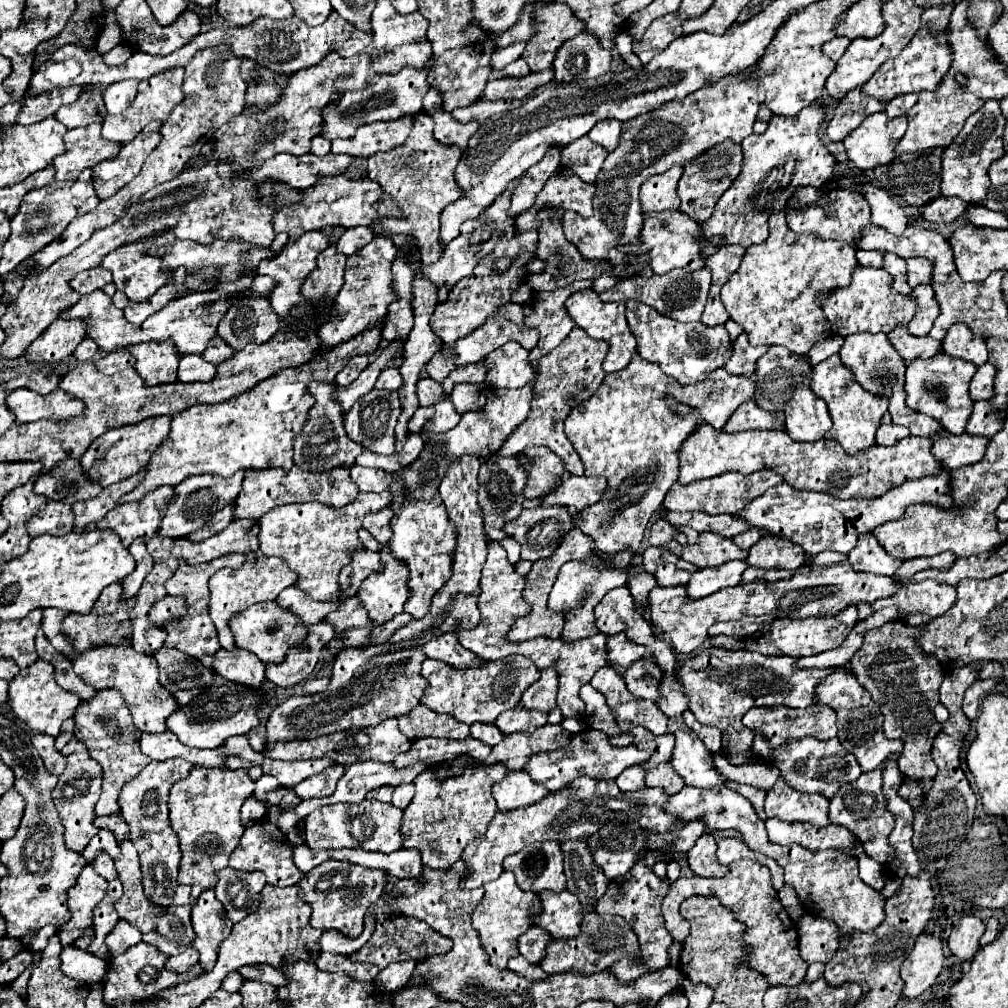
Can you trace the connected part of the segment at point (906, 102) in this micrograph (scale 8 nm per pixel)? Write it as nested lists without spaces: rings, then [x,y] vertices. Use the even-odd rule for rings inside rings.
[[[917,93],[899,95],[899,97],[895,97],[891,103],[887,103],[885,113],[887,113],[889,117],[901,117],[901,115],[905,115],[915,103],[917,103]]]

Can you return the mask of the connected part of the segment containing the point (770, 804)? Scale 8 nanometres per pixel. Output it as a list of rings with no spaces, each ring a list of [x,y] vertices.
[[[783,779],[765,797],[765,815],[777,817],[787,823],[807,821],[815,827],[825,827],[829,823],[829,801],[819,793],[799,793],[791,789]]]

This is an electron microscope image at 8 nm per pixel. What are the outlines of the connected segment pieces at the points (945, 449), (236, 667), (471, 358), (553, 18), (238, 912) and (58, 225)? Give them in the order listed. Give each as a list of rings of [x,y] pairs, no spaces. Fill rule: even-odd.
[[[939,431],[939,435],[931,437],[933,447],[931,453],[947,467],[947,469],[959,469],[963,465],[971,465],[983,459],[987,449],[987,437],[975,437],[975,435],[951,435],[947,431]]]
[[[235,647],[235,651],[219,649],[215,653],[213,669],[215,669],[215,673],[223,675],[225,679],[253,687],[253,689],[261,689],[261,683],[265,679],[263,661],[255,659],[255,655],[251,655],[251,651],[243,651],[239,647]]]
[[[507,303],[503,307],[499,307],[483,327],[475,329],[471,335],[459,339],[459,343],[455,343],[455,347],[447,347],[445,343],[441,345],[441,351],[447,351],[447,355],[455,355],[455,363],[457,367],[465,367],[465,365],[471,365],[471,363],[477,363],[477,361],[483,361],[491,351],[495,351],[497,347],[505,345],[507,341],[517,341],[521,343],[527,351],[533,349],[537,345],[537,339],[539,339],[539,333],[535,329],[529,329],[525,327],[523,323],[523,305],[519,303]]]
[[[549,3],[545,7],[539,7],[535,11],[535,19],[537,31],[523,51],[523,59],[527,61],[531,73],[549,69],[555,59],[555,51],[567,39],[583,31],[583,21],[575,19],[571,9],[563,3]]]
[[[225,867],[221,871],[215,871],[217,885],[215,895],[223,903],[227,917],[233,923],[239,923],[249,913],[257,911],[261,889],[265,887],[265,875],[259,871],[237,871],[231,867]]]
[[[77,179],[73,185],[67,185],[67,183],[57,183],[55,187],[51,189],[33,189],[29,191],[27,195],[27,205],[19,207],[19,211],[23,209],[25,215],[21,215],[17,219],[17,223],[25,223],[29,225],[29,231],[25,227],[25,233],[23,233],[23,239],[29,241],[29,245],[33,241],[37,241],[37,235],[41,237],[43,231],[45,231],[45,239],[47,243],[51,243],[57,235],[61,235],[65,231],[65,227],[79,215],[85,215],[87,211],[93,211],[99,203],[99,197],[95,195],[95,189],[93,189],[93,181],[83,181],[83,179]]]

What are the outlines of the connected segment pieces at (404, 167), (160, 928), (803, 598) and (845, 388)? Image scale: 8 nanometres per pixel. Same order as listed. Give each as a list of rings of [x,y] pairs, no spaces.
[[[425,111],[413,117],[413,129],[407,143],[395,147],[395,151],[379,151],[367,159],[369,179],[377,181],[387,195],[399,203],[399,211],[403,211],[403,219],[383,219],[379,227],[375,227],[375,235],[411,235],[417,239],[421,249],[421,263],[435,263],[443,249],[439,245],[439,213],[455,199],[461,197],[461,189],[455,183],[453,171],[459,163],[461,149],[455,145],[441,145],[433,139],[433,117]]]
[[[113,815],[113,817],[97,817],[95,825],[101,829],[109,829],[115,833],[117,839],[125,839],[119,847],[121,847],[121,855],[115,859],[115,869],[123,881],[123,897],[115,903],[115,911],[119,913],[121,919],[125,919],[127,923],[131,923],[133,927],[139,927],[143,933],[143,941],[151,943],[153,947],[157,947],[159,951],[163,951],[165,955],[179,955],[181,951],[185,951],[191,943],[191,939],[195,937],[193,927],[191,927],[191,905],[183,905],[183,907],[159,907],[155,903],[151,903],[145,893],[143,893],[143,883],[141,883],[141,871],[139,871],[139,859],[137,859],[137,851],[135,847],[131,847],[129,841],[129,833],[127,833],[127,823],[123,821],[121,815]]]
[[[837,563],[829,567],[821,565],[801,565],[793,577],[779,581],[753,581],[739,587],[721,589],[705,599],[689,601],[685,595],[685,587],[655,587],[649,593],[649,611],[651,623],[657,631],[663,631],[671,641],[677,653],[691,653],[701,647],[707,639],[707,629],[717,621],[741,619],[741,615],[773,615],[773,617],[833,617],[841,613],[849,605],[857,603],[875,603],[877,599],[885,599],[891,593],[899,591],[903,583],[895,581],[887,575],[871,575],[857,573],[849,563]]]
[[[831,355],[829,359],[813,367],[811,389],[817,397],[821,397],[827,403],[833,421],[833,427],[831,431],[827,431],[825,439],[835,439],[847,451],[847,455],[857,455],[859,451],[875,445],[875,431],[879,427],[879,419],[887,411],[887,397],[863,391],[863,387],[855,383],[851,369],[841,363],[839,355]]]

